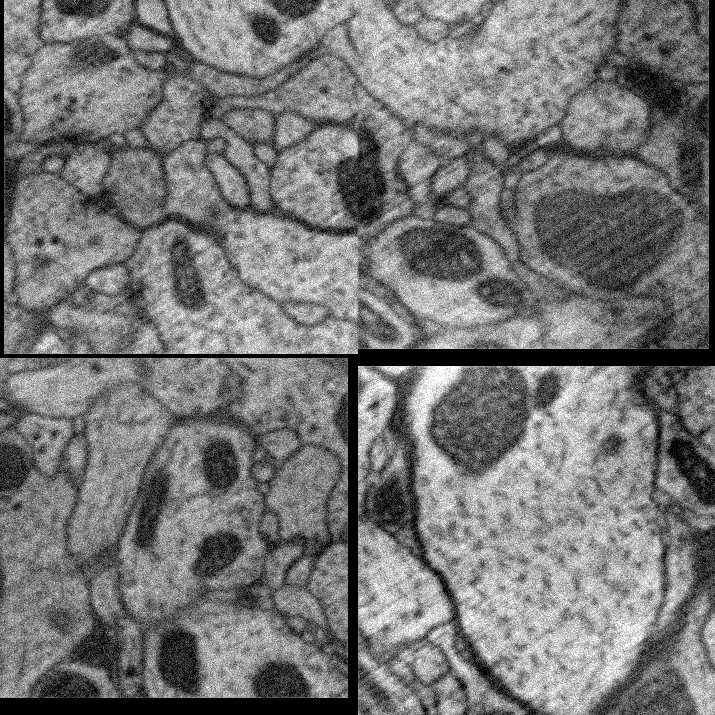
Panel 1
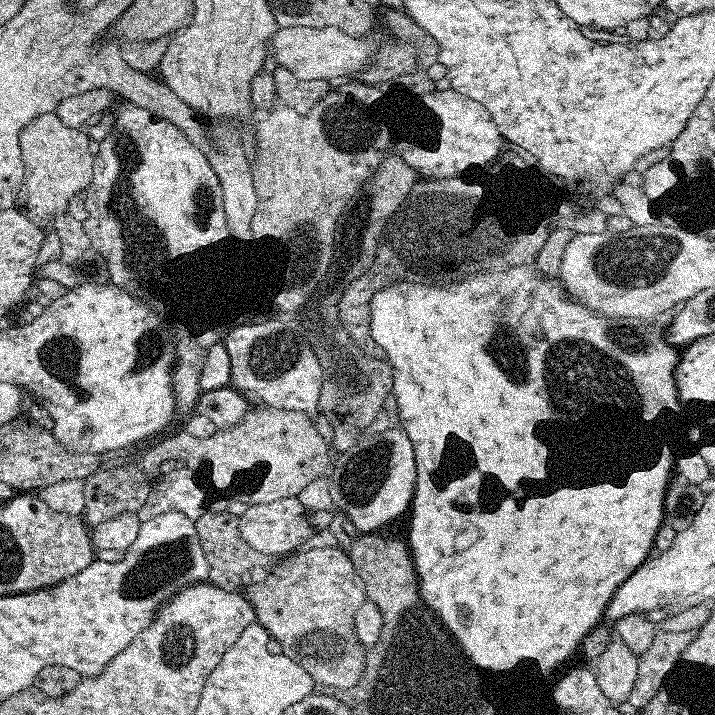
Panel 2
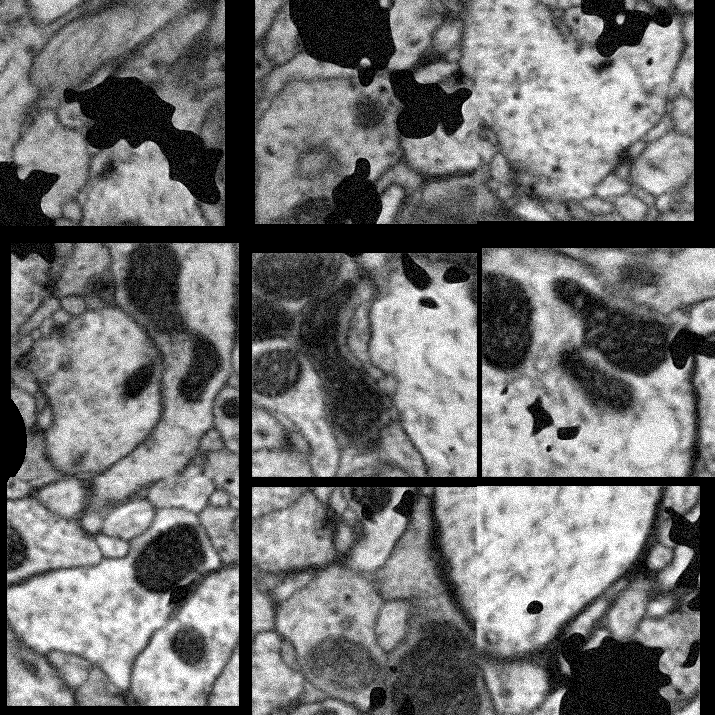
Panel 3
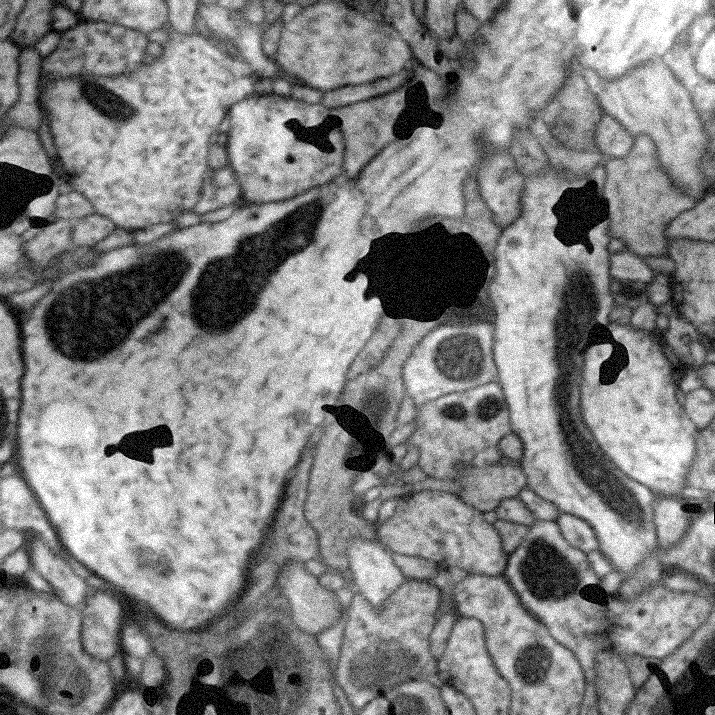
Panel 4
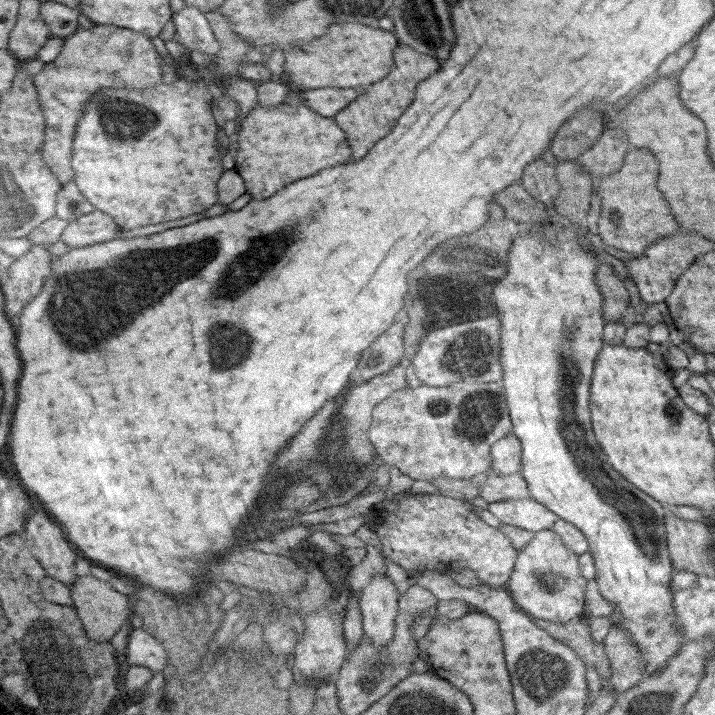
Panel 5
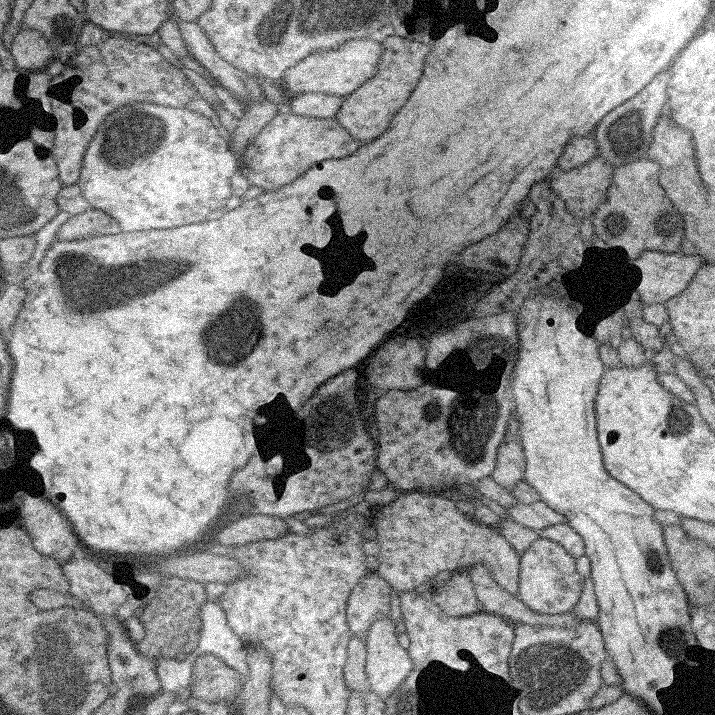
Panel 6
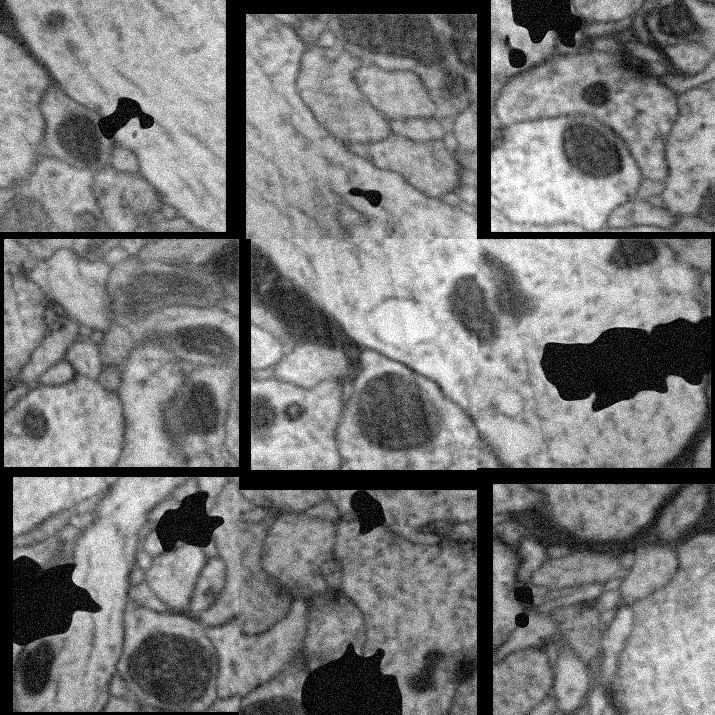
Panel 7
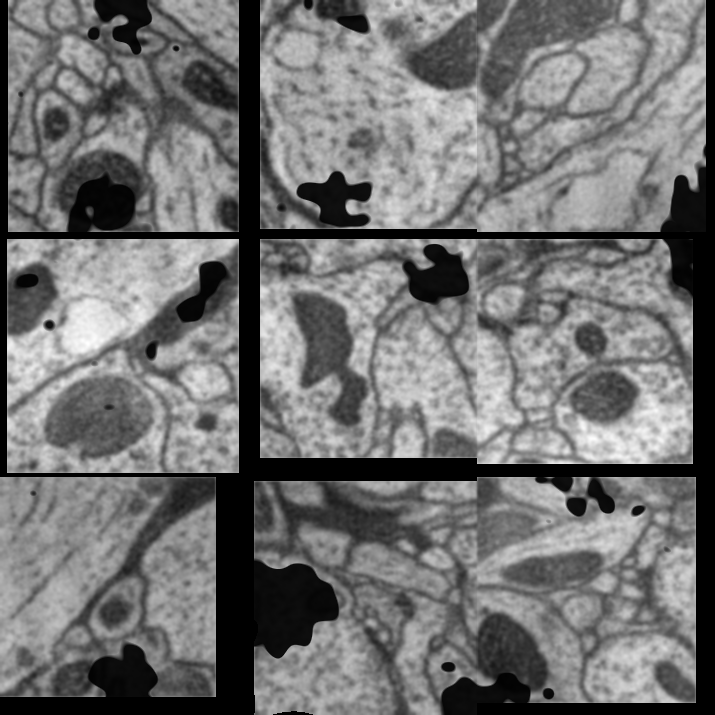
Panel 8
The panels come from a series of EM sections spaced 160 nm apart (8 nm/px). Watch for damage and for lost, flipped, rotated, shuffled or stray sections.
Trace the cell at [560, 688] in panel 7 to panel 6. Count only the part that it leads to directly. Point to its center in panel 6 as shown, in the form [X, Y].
[137, 675]

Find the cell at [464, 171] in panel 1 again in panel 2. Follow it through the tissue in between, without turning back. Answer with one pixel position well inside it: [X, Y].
[634, 206]

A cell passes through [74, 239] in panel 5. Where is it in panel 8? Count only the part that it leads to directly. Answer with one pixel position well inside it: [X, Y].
[550, 441]

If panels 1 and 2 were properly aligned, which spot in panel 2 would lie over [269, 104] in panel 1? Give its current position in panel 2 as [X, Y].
[91, 465]

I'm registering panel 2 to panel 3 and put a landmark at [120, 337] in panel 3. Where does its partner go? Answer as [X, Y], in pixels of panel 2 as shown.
[109, 333]

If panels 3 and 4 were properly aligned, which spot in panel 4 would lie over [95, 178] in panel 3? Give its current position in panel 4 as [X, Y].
[605, 191]

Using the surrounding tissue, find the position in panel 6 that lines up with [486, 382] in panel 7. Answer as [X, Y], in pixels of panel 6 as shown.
[223, 391]

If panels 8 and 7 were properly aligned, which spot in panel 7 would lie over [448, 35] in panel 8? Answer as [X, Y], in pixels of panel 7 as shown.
[521, 274]

